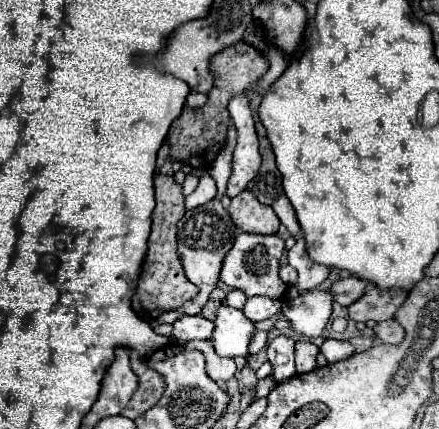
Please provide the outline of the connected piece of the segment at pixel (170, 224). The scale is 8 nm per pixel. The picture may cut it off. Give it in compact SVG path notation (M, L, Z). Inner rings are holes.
M163 174L155 176L155 202L157 202L157 206L151 214L153 224L151 224L151 236L149 236L149 242L147 242L147 254L145 254L143 268L141 268L141 274L139 274L139 280L137 280L137 290L131 298L133 312L149 324L153 324L163 312L175 310L181 304L185 304L187 300L195 298L197 292L199 292L195 288L195 284L191 284L185 278L181 262L177 258L177 238L175 238L175 234L177 234L177 222L185 214L185 208L183 208L185 196L181 194L181 186L175 184L173 176L163 176Z

